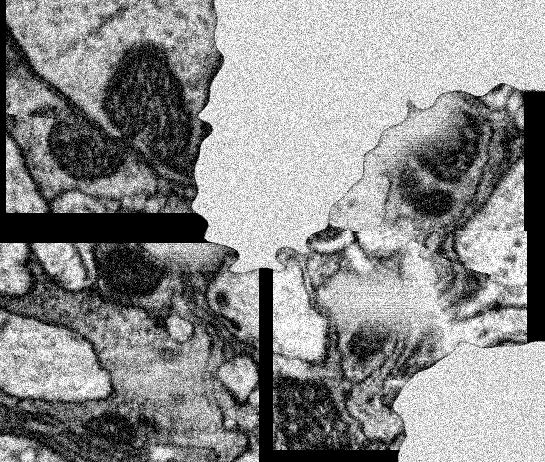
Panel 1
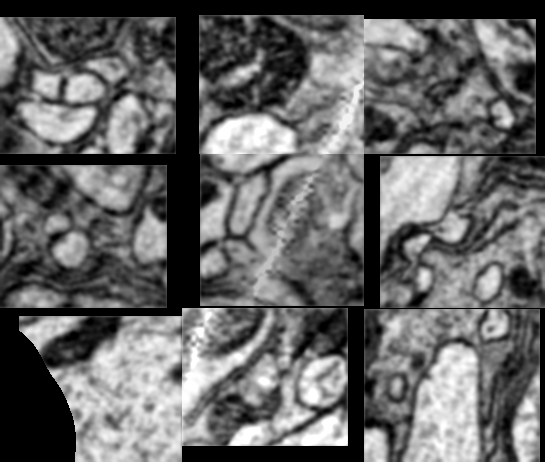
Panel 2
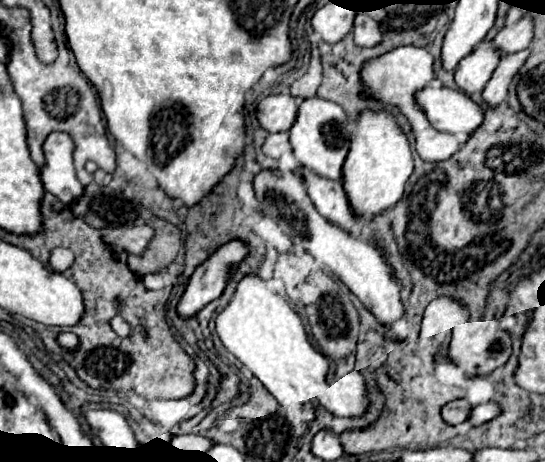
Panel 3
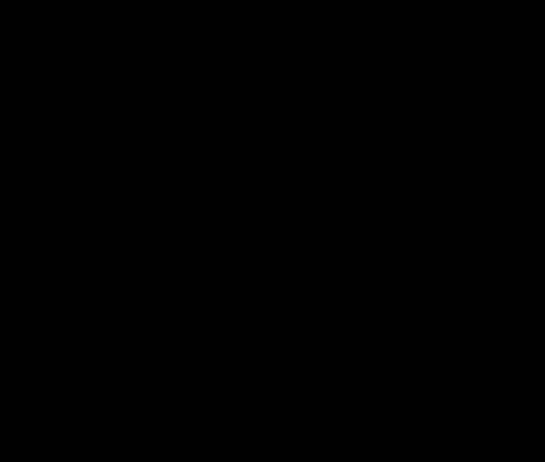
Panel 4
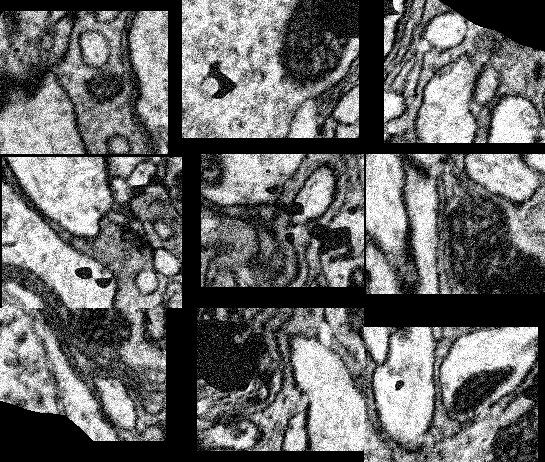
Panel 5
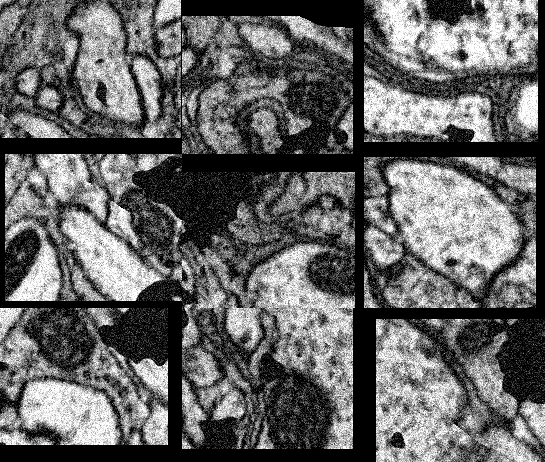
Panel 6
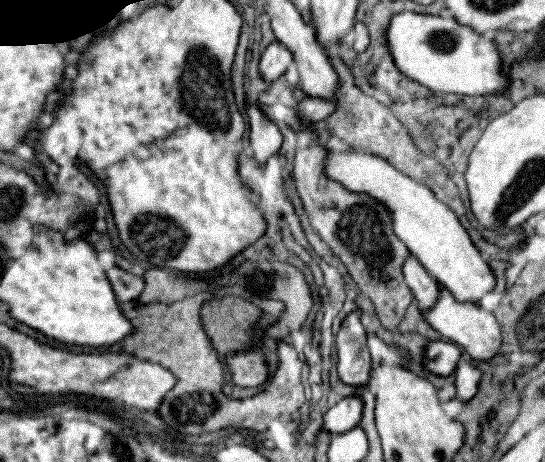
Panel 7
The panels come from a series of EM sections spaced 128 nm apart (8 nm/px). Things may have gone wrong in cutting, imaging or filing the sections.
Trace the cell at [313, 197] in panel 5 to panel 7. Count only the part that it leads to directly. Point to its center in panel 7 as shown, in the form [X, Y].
[265, 139]

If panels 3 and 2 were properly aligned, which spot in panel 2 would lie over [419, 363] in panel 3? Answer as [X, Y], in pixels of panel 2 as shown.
[388, 61]

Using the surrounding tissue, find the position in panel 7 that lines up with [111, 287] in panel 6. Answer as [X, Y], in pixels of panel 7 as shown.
[410, 195]

